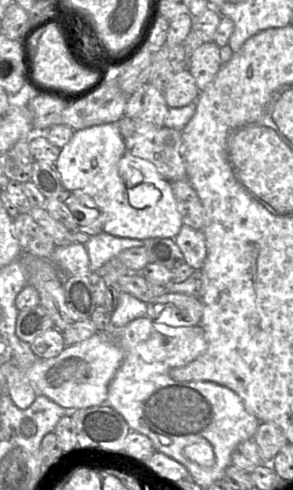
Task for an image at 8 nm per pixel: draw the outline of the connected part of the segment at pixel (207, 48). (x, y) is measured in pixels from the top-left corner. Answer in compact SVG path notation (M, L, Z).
M212 41L204 42L192 53L187 69L201 92L213 81L221 66L220 47Z

